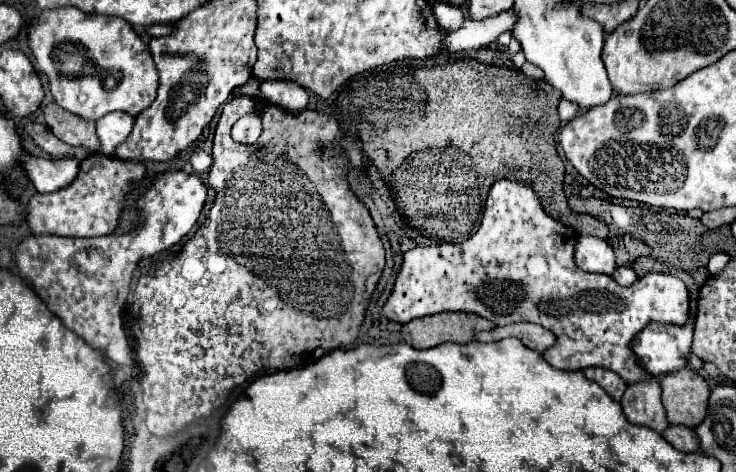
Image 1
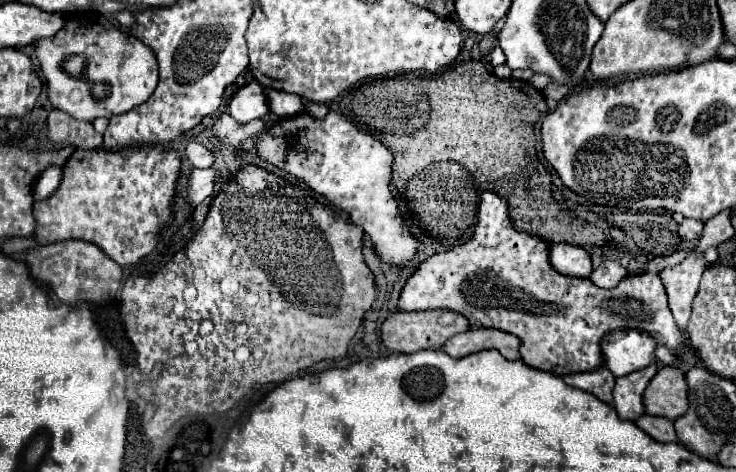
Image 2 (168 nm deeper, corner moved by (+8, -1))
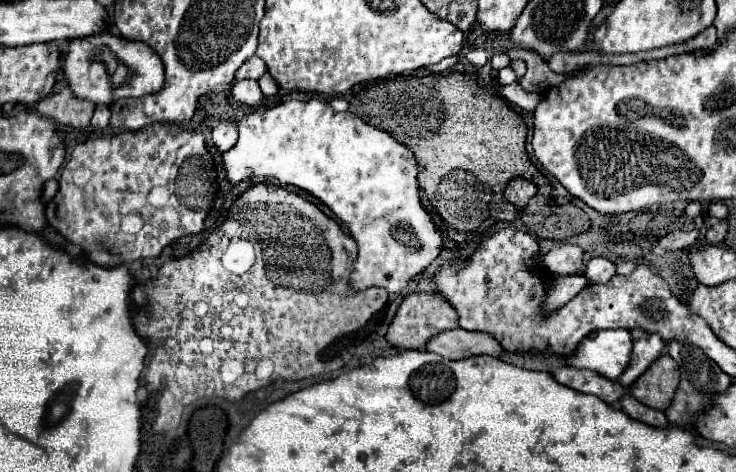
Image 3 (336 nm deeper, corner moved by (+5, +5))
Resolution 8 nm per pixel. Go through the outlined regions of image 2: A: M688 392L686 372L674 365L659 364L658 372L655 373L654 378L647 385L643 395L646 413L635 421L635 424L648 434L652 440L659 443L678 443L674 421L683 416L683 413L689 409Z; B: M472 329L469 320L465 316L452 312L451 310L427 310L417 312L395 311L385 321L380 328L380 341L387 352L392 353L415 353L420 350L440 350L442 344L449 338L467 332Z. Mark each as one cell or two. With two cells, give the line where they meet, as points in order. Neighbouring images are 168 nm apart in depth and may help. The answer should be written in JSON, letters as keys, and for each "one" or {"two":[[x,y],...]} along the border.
{"A":{"two":[[646,413],[667,417],[673,421]]},"B":"one"}

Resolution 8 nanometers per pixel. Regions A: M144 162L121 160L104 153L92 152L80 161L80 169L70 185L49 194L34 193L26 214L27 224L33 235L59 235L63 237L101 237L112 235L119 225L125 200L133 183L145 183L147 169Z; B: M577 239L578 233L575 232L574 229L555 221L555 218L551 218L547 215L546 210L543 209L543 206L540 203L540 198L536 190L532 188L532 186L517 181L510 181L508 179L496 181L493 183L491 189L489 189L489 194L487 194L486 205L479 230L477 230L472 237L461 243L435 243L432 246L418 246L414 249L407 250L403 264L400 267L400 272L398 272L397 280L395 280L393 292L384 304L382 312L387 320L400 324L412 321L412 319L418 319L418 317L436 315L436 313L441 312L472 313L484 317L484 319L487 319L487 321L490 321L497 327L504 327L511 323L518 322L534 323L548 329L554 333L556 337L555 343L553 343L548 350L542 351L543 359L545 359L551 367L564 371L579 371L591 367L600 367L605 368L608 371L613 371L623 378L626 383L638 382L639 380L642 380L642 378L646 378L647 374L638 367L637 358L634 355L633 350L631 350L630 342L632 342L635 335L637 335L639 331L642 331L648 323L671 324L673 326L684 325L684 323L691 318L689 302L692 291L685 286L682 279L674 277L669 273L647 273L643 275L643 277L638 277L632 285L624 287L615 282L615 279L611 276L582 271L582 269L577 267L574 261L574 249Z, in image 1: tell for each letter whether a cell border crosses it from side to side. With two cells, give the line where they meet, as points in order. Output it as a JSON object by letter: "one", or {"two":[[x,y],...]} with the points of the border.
{"A":"one","B":"one"}

